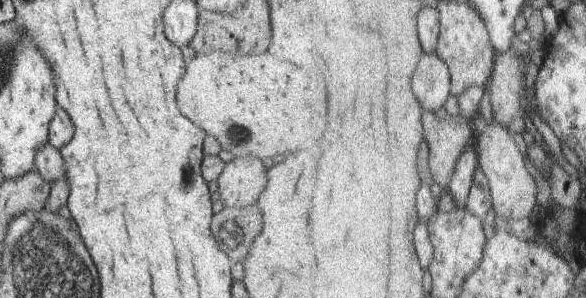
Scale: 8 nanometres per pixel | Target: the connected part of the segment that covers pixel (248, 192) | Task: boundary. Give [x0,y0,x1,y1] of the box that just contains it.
[217,155,266,208]

